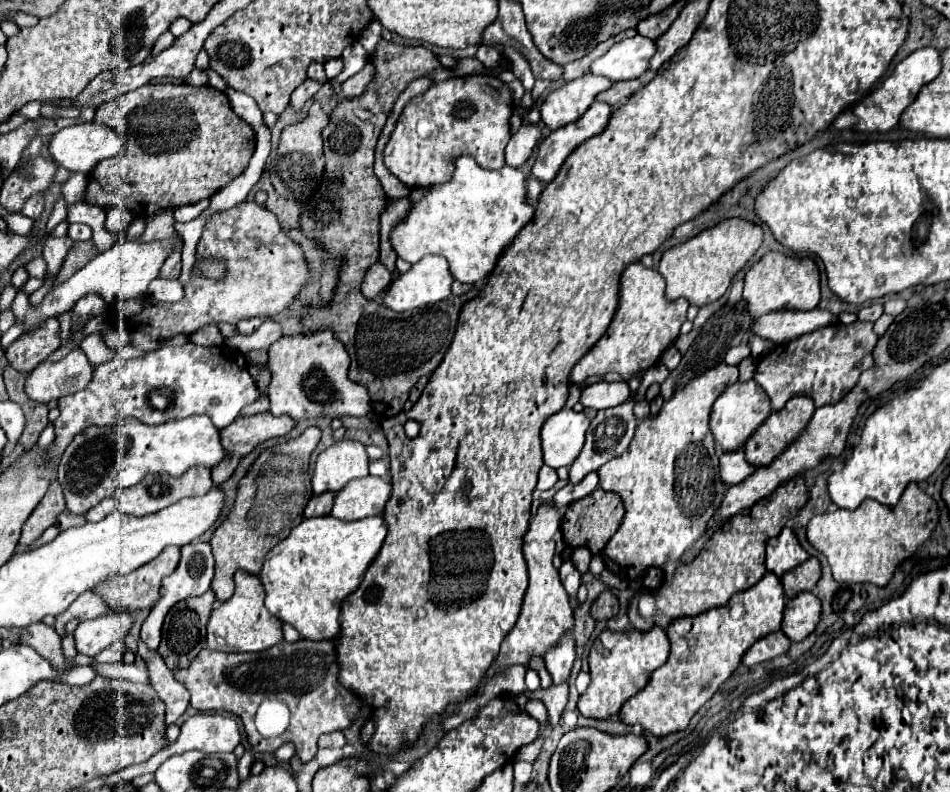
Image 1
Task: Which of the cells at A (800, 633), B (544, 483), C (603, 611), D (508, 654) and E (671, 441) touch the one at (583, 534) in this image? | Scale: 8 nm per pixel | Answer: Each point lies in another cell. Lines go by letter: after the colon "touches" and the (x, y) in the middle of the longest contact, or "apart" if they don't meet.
A: apart
B: apart
C: apart
D: touches (561, 521)
E: touches (622, 517)

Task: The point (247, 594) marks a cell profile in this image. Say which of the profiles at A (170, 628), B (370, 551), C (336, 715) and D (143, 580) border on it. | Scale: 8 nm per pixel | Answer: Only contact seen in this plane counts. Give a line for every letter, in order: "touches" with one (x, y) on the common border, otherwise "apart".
A: touches (205, 628)
B: touches (264, 599)
C: touches (243, 651)
D: apart

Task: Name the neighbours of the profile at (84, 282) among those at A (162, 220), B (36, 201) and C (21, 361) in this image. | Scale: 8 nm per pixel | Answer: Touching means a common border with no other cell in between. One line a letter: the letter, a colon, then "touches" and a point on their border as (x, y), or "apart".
A: touches (156, 239)
B: apart
C: touches (40, 325)

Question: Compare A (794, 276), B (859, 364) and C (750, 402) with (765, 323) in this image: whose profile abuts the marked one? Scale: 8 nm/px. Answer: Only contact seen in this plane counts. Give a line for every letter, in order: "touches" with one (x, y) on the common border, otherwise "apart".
A: touches (786, 308)
B: touches (806, 333)
C: apart

